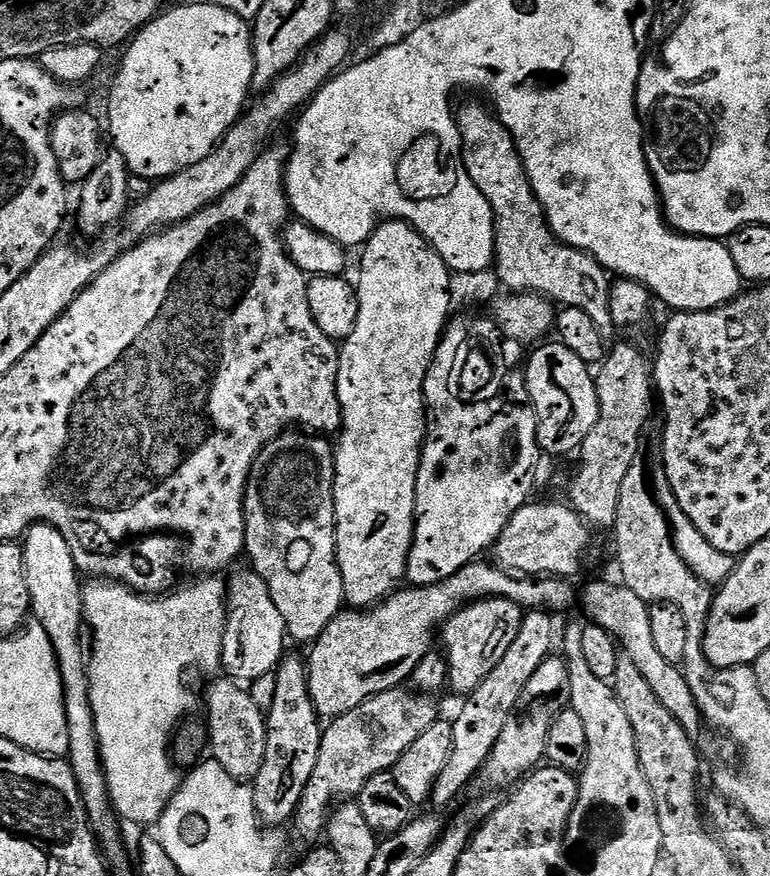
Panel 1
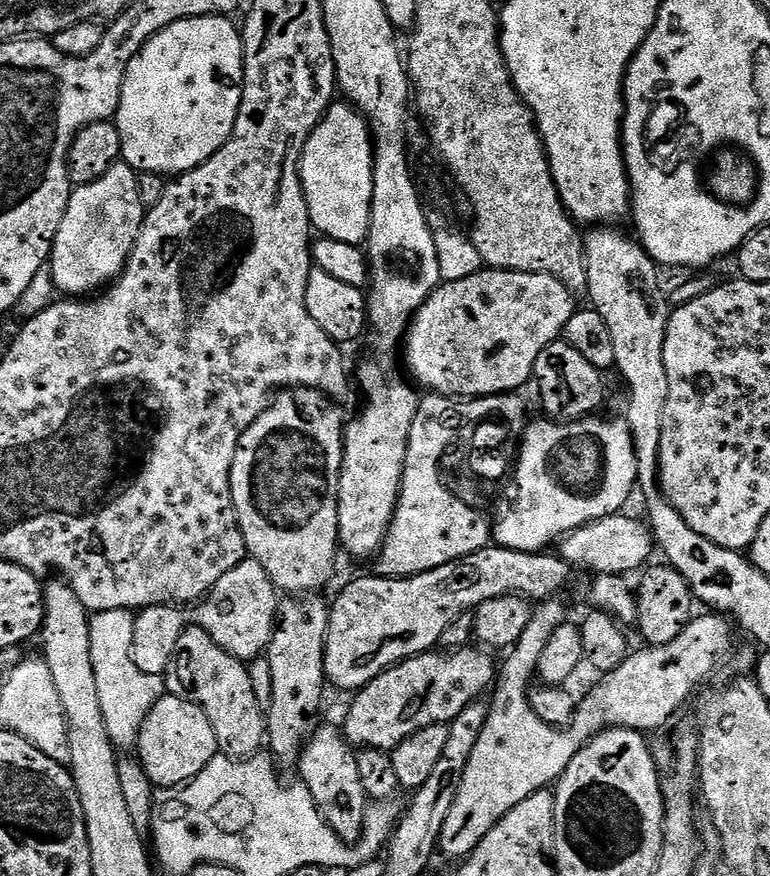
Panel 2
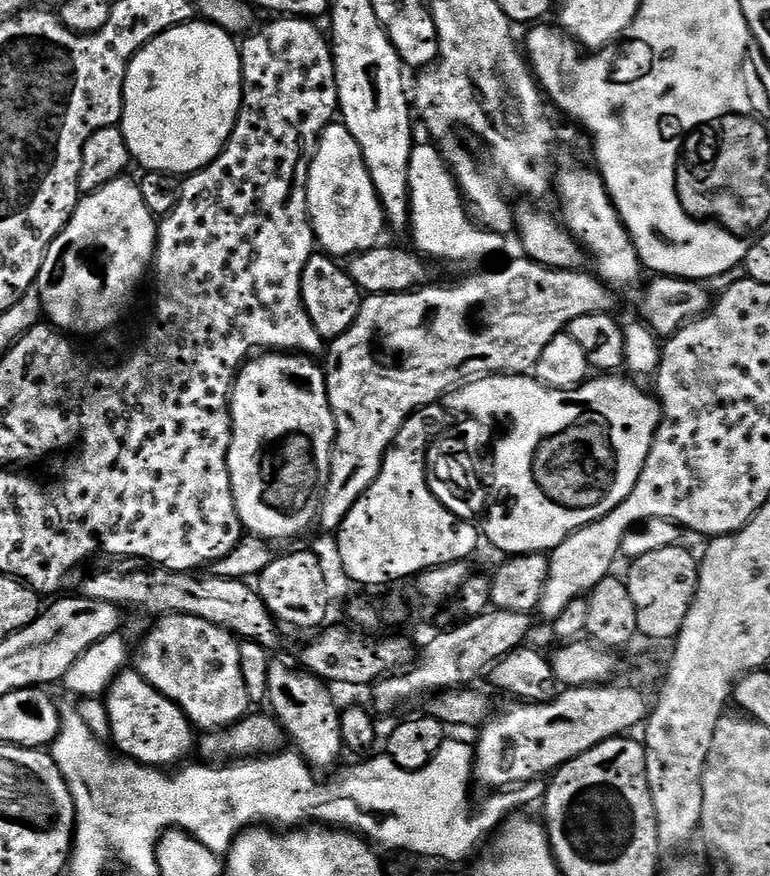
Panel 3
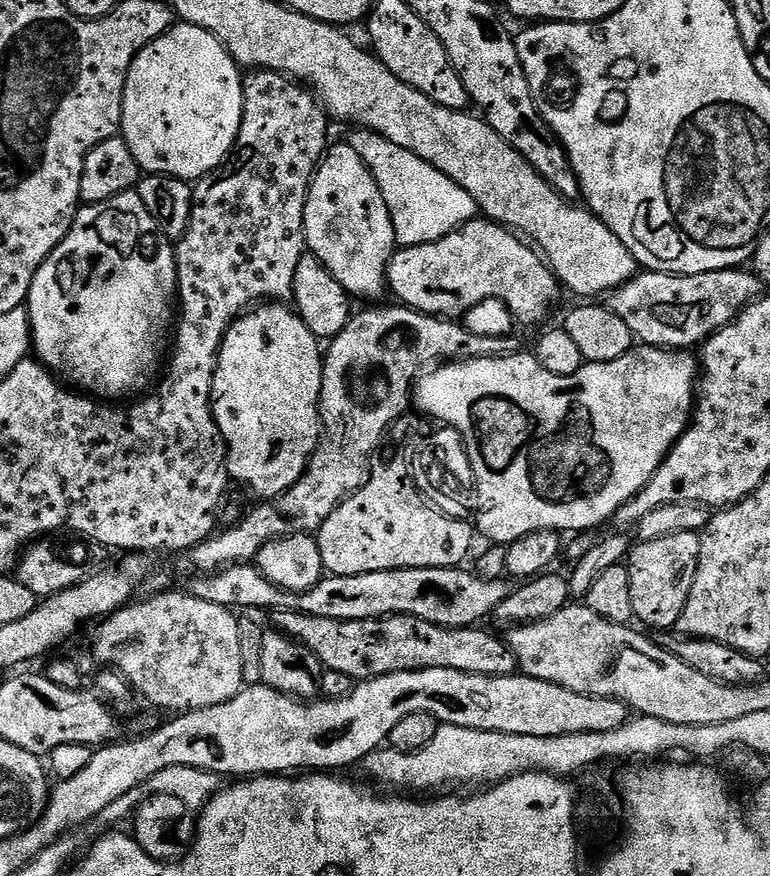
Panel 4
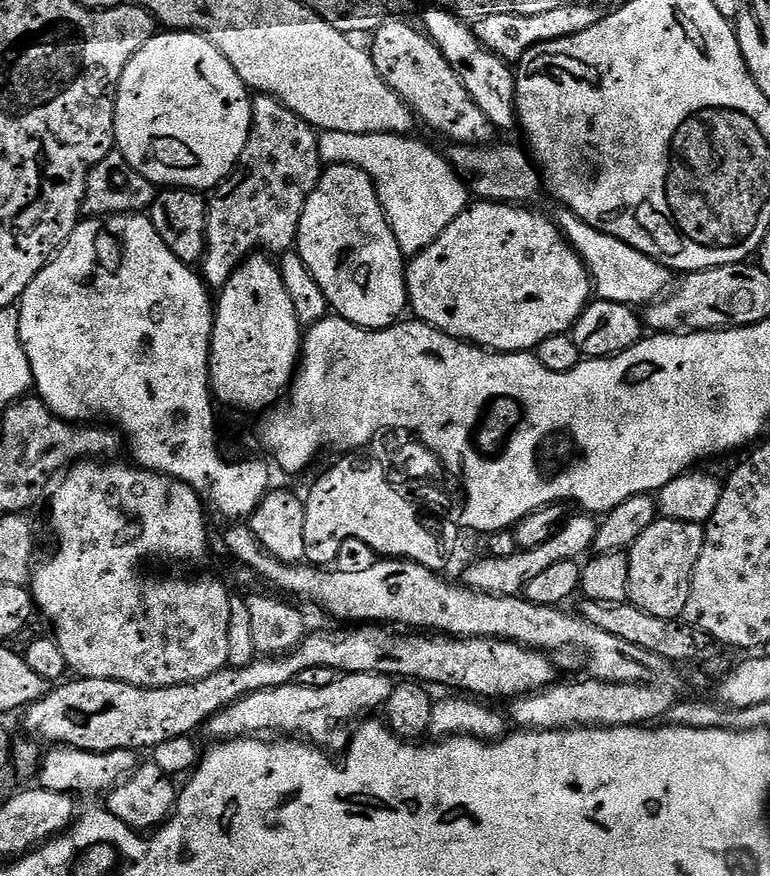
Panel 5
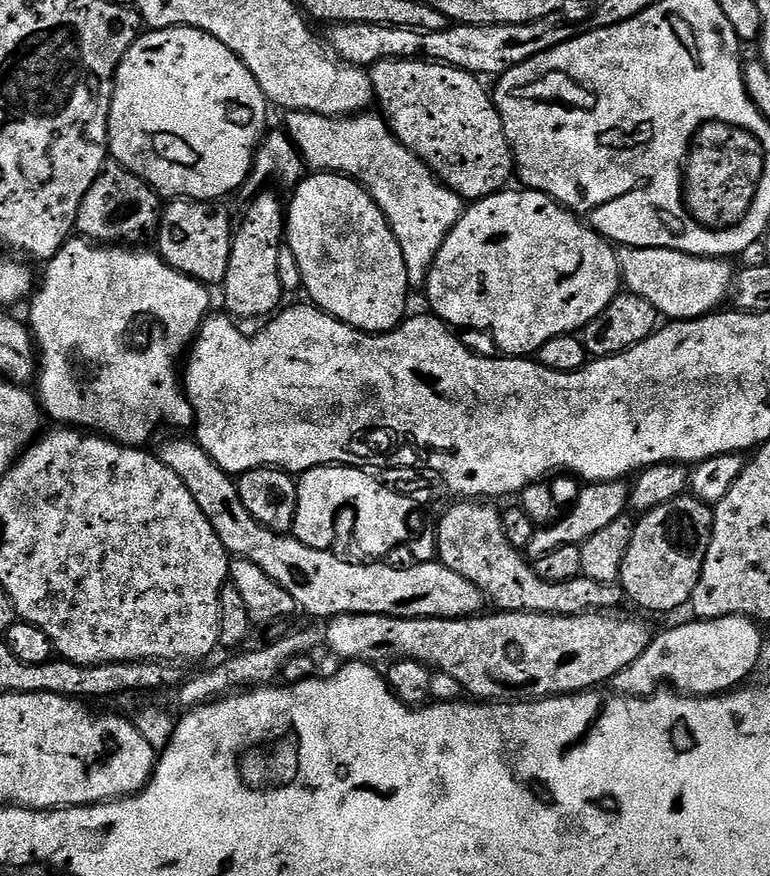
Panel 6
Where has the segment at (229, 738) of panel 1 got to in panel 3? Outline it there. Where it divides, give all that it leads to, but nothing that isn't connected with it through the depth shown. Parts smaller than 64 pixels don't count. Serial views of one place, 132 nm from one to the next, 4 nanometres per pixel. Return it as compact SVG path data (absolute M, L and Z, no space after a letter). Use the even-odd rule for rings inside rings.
M164 614L136 652L134 668L172 700L200 730L223 730L249 715L250 703L239 662L241 641L222 626L194 616Z

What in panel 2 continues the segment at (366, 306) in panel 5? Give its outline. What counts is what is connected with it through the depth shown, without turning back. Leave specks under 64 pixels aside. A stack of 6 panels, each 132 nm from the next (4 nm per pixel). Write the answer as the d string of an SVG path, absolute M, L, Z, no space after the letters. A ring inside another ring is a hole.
M333 103L328 113L321 118L320 125L310 134L300 159L300 181L304 187L304 197L308 203L313 229L329 240L363 245L368 238L374 190L374 135L367 120L351 103L340 103Z

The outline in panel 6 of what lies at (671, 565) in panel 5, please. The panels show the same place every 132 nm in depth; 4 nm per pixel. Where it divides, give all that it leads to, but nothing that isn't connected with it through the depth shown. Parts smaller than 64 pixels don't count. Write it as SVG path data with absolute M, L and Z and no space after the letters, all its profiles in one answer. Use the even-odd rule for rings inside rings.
M691 494L675 496L670 502L643 513L635 521L630 550L626 550L626 558L622 562L618 584L623 595L627 599L629 596L638 607L648 612L672 612L683 604L685 607L691 601L694 586L698 586L698 578L706 562L706 550L712 541L712 513L713 509L709 505Z

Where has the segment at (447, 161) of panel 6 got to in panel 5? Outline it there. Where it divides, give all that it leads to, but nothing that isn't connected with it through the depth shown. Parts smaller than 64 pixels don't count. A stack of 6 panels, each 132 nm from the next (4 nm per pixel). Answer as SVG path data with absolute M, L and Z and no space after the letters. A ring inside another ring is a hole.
M404 18L388 20L371 37L370 51L378 74L382 74L390 90L397 92L419 119L420 116L424 119L426 127L453 140L453 145L480 146L491 141L494 135L492 124L486 114L482 114L474 98L470 98L460 76L454 74L450 62L446 62L442 50L438 50L436 43L417 25L416 29L406 21Z

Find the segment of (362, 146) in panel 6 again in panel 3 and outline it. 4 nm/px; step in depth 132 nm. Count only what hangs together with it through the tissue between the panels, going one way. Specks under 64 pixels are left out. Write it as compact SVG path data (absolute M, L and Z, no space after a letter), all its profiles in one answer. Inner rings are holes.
M417 143L413 147L408 167L408 214L415 251L428 258L449 260L452 264L472 264L487 256L507 257L512 244L514 248L513 237L502 232L490 232L474 222L445 153L441 149L439 152L435 143L427 143Z

